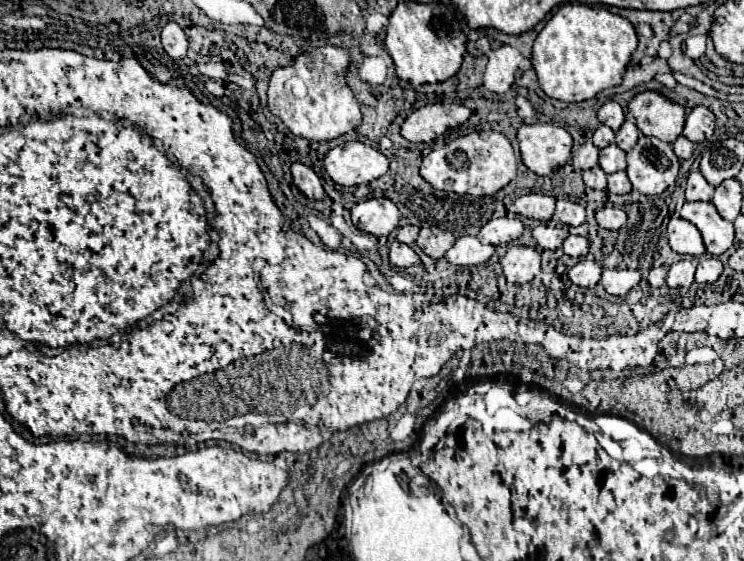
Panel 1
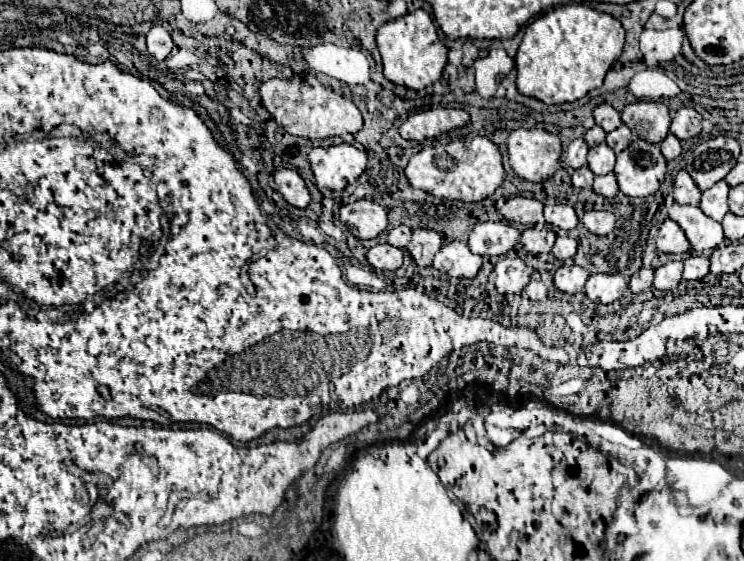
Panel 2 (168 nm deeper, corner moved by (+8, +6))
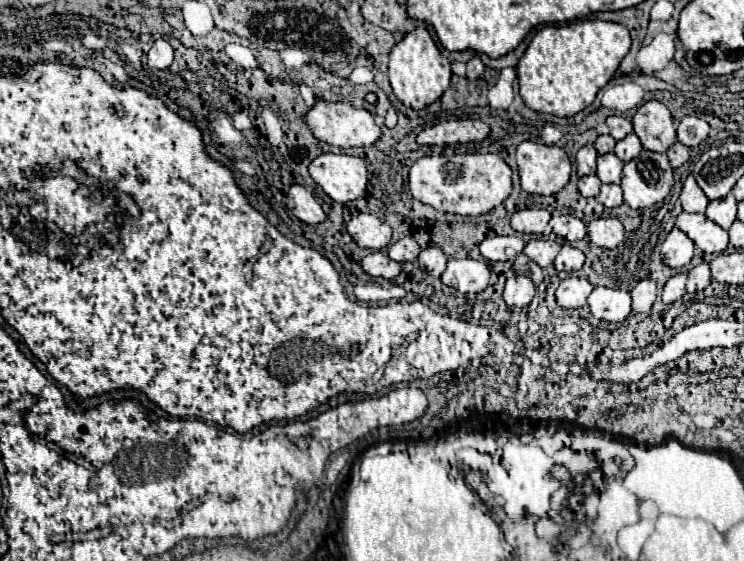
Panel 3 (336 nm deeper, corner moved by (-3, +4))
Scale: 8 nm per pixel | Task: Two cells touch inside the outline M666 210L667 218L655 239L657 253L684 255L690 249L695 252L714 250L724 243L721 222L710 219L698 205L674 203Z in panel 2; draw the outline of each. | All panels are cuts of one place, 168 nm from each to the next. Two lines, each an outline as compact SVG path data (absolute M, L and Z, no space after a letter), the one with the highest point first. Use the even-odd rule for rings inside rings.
M674 203L666 210L667 218L680 225L680 230L684 231L691 249L695 252L714 250L724 243L721 222L710 219L698 205Z
M666 218L663 222L655 239L657 253L666 255L684 255L684 253L688 253L691 246L684 231L680 230L680 225L669 218Z

